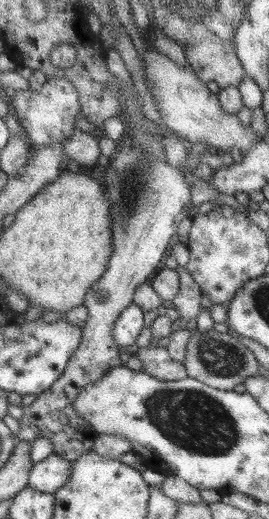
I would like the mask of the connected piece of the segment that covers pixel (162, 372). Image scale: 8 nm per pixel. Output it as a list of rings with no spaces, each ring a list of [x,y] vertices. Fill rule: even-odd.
[[[155,345],[140,348],[136,357],[142,360],[143,370],[159,381],[178,381],[187,377],[184,364],[172,360],[166,348]]]

